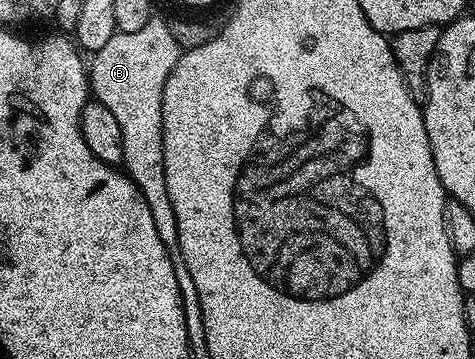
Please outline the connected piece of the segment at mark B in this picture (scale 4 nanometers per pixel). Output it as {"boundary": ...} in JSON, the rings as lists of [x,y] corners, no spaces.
{"boundary":[[[155,17],[136,33],[118,31],[107,41],[104,49],[93,52],[88,63],[88,80],[94,90],[93,98],[103,103],[116,116],[120,124],[120,137],[124,141],[122,163],[130,180],[138,187],[138,192],[148,201],[152,221],[156,221],[156,233],[172,257],[172,269],[176,269],[176,285],[180,285],[180,297],[184,305],[184,321],[194,323],[202,315],[194,315],[194,303],[200,303],[196,297],[196,285],[184,257],[180,253],[180,241],[176,229],[176,213],[172,209],[172,197],[168,197],[168,181],[164,177],[164,145],[162,144],[162,98],[168,73],[176,65],[180,54],[175,38],[169,33],[169,25]]]}

